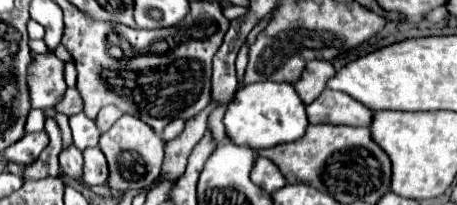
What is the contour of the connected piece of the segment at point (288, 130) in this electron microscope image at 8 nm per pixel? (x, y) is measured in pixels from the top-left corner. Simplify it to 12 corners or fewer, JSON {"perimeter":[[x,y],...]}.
{"perimeter":[[252,83],[228,103],[232,143],[254,151],[308,127],[292,83]]}

